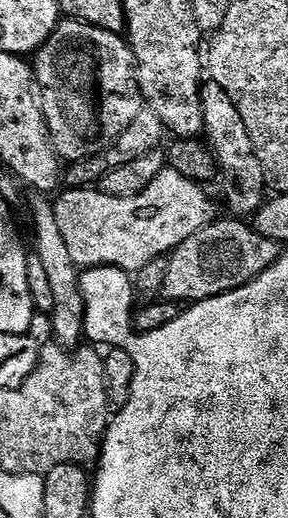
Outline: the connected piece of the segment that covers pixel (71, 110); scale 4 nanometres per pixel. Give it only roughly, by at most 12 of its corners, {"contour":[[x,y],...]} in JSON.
{"contour":[[66,18],[31,66],[62,160],[143,110],[122,36]]}

